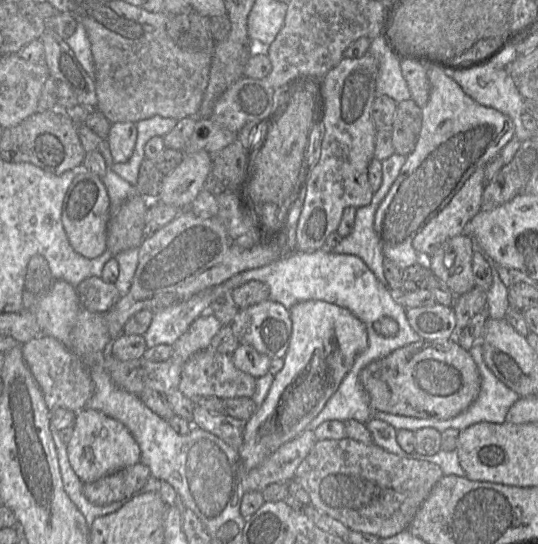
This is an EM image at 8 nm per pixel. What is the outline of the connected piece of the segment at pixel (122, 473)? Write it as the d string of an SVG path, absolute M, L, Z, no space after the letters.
M138 462L97 481L84 483L83 493L91 503L99 506L128 501L141 491L150 477L150 469Z

